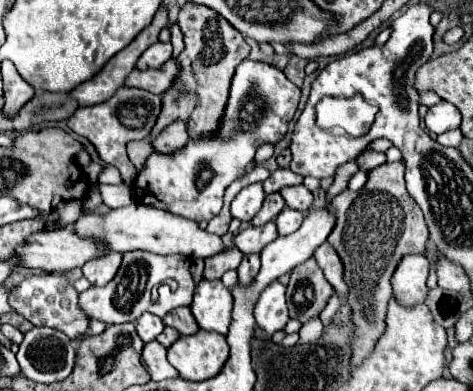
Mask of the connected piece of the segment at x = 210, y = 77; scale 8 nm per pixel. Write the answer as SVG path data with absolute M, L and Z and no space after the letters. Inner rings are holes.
M186 2L178 14L178 26L184 32L184 44L186 44L184 52L176 58L182 66L182 74L180 78L176 78L174 86L166 90L166 94L162 96L162 112L150 136L140 142L127 144L128 157L136 166L138 174L144 170L148 156L154 152L152 138L156 138L162 132L162 128L174 122L176 118L188 124L190 136L212 134L218 128L218 116L222 116L222 106L226 104L226 90L230 84L230 76L234 74L234 68L250 52L250 46L246 44L244 36L238 30L234 30L234 26L226 22L226 18L222 18L218 12L210 10L208 6Z

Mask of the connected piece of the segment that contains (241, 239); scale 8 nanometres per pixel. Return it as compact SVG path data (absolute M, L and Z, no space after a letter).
M268 222L264 226L248 226L246 230L242 230L236 238L234 238L234 246L238 250L242 250L244 254L258 254L262 252L264 246L268 246L270 242L274 242L278 238L278 230L274 222Z

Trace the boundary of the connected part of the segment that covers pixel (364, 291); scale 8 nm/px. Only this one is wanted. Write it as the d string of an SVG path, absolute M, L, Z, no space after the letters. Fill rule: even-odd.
M402 162L382 164L370 170L362 190L340 192L330 202L328 210L336 220L334 230L328 236L328 244L338 252L344 264L344 282L348 284L348 304L352 308L352 372L374 352L376 342L384 334L386 310L392 298L390 278L406 254L422 254L426 250L428 226L422 210L406 190Z

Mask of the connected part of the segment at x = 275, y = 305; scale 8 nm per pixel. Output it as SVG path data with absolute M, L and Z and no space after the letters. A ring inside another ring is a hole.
M272 282L258 298L256 308L254 308L254 316L258 326L272 336L274 332L282 330L286 326L286 322L290 320L288 316L288 306L286 306L286 298L284 298L286 286L282 286L280 282Z

